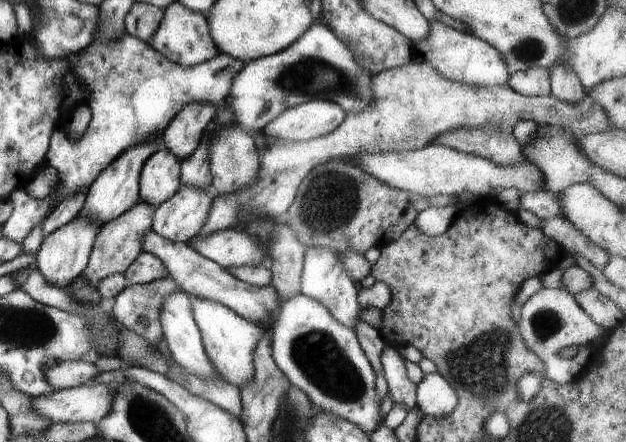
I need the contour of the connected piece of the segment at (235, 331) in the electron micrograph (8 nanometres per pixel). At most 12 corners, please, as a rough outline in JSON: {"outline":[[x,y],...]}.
{"outline":[[190,296],[206,356],[223,381],[254,378],[263,330],[219,302]]}

